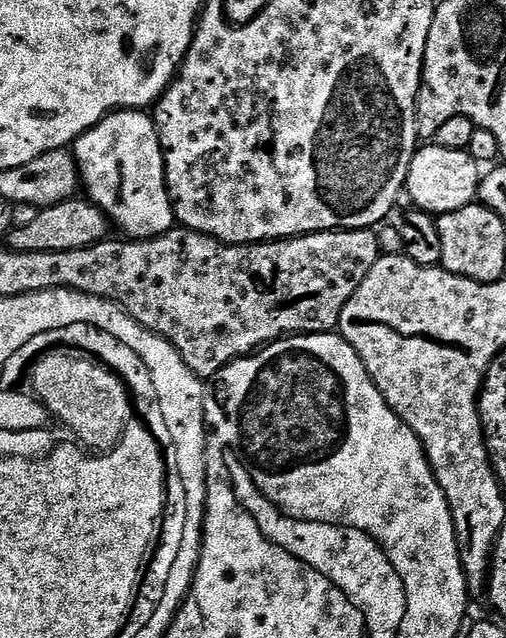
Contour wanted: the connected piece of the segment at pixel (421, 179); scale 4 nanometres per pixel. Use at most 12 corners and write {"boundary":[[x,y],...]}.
{"boundary":[[422,146],[405,178],[434,216],[469,206],[483,178],[468,150]]}

